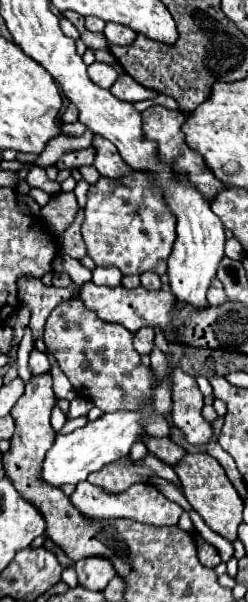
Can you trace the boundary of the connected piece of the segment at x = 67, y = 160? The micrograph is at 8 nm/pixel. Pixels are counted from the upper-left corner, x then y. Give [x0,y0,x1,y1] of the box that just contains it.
[55,145,95,170]

